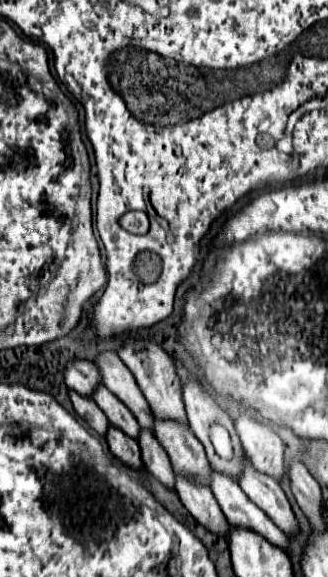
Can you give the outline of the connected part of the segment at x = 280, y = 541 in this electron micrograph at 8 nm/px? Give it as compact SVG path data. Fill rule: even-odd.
M212 471L210 489L230 525L238 525L240 529L254 529L254 533L266 537L266 541L272 541L272 545L280 545L282 551L290 551L288 537L268 519L266 513L262 513L262 509L258 509L244 495L236 481L232 481L228 475Z

